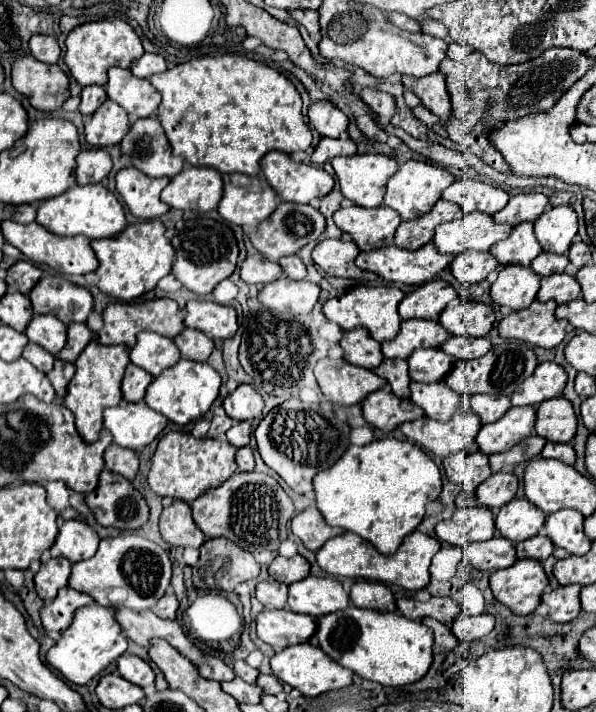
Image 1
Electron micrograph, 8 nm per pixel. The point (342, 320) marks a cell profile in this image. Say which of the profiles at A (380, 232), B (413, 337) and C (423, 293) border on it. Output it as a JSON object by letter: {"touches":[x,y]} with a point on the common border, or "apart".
{"A":"apart","B":{"touches":[396,335]},"C":{"touches":[397,307]}}

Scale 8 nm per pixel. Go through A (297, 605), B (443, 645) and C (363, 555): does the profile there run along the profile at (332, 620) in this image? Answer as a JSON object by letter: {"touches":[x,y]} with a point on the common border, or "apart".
{"A":{"touches":[333,612]},"B":{"touches":[432,634]},"C":"apart"}

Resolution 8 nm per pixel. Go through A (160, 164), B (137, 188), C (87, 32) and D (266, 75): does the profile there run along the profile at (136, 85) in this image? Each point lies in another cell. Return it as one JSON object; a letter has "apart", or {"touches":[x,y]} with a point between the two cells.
{"A":{"touches":[143,117]},"B":"apart","C":{"touches":[113,66]},"D":{"touches":[158,94]}}

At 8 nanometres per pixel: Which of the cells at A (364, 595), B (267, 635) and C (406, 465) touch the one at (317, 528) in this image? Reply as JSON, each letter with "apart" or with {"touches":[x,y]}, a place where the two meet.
{"A":"apart","B":"apart","C":{"touches":[325,519]}}

